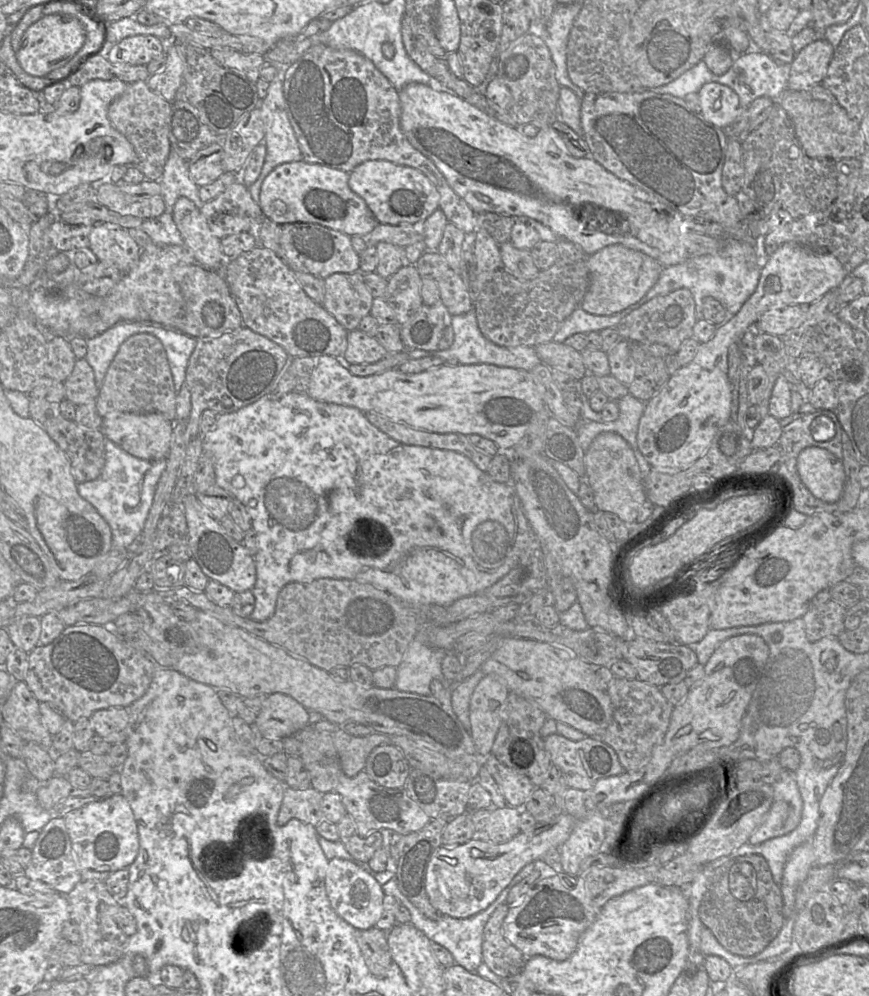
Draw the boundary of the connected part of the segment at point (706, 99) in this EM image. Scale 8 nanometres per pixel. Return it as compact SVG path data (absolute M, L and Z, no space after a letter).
M706 83L697 95L700 113L717 127L724 128L738 115L739 97L730 87Z

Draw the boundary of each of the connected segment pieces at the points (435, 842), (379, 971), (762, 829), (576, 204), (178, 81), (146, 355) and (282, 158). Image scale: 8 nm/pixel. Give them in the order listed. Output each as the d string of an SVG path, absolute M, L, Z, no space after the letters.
M434 818L417 832L401 835L395 838L391 847L391 857L396 862L396 875L401 893L428 919L438 920L441 913L432 906L425 888L426 872L435 852L443 846L442 833L451 819Z
M376 927L356 932L356 940L370 972L383 978L394 963L387 942L387 932Z
M783 770L773 788L772 806L763 823L750 836L748 843L751 845L786 835L796 829L801 821L803 800L794 772Z
M410 83L403 87L399 91L399 100L400 128L407 140L415 149L435 164L453 191L462 198L476 214L490 212L501 215L525 216L532 218L550 228L560 239L566 239L578 245L586 255L592 255L606 246L619 244L647 254L657 260L664 267L680 264L688 257L692 257L688 256L684 245L685 235L692 231L689 228L689 221L687 218L685 218L677 210L660 202L652 195L649 195L644 190L628 183L627 181L619 179L594 159L575 158L571 156L562 146L561 141L555 130L551 127L551 124L540 128L537 135L530 138L521 134L517 129L517 126L510 126L500 122L451 91L436 91L421 83Z
M178 42L169 47L166 53L167 66L163 72L150 75L148 87L164 100L173 102L178 88L183 82L184 65L178 51Z
M139 333L129 337L120 346L99 387L95 403L102 417L115 411L157 412L176 421L177 394L163 344L152 334Z
M277 70L276 77L270 82L266 97L260 101L259 109L261 110L261 118L265 129L263 142L266 147L266 156L259 177L251 186L248 187L253 200L257 204L259 203L261 185L267 175L276 166L283 163L303 160L293 128L288 119L286 102L283 95L283 70Z

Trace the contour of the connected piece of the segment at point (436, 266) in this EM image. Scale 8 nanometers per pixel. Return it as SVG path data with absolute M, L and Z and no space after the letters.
M426 252L413 265L422 278L430 277L437 282L440 301L452 316L465 314L473 309L473 295L468 283L441 254Z

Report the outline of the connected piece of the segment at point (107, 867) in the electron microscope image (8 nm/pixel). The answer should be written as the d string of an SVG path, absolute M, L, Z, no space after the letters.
M121 794L98 798L63 817L82 880L104 882L113 872L128 868L139 852L139 831L132 808Z

